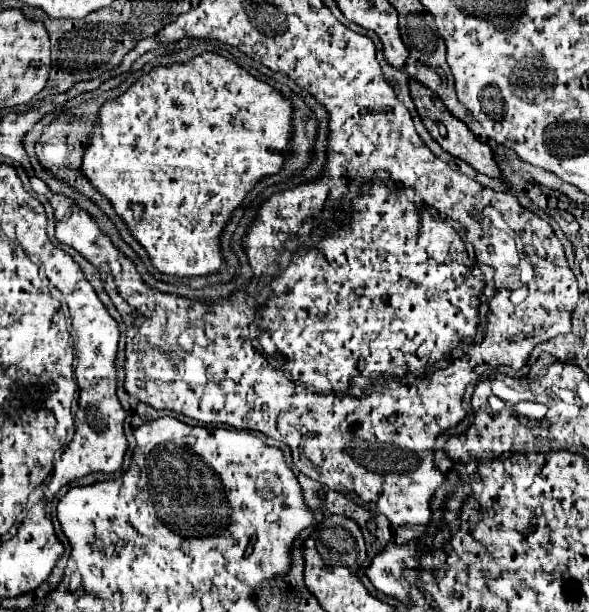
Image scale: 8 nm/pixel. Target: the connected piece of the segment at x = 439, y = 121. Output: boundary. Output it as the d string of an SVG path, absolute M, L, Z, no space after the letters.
M410 80L410 94L412 94L414 106L416 106L416 110L418 110L420 118L422 118L422 122L424 122L426 130L430 132L430 136L432 136L448 154L452 154L454 158L458 158L458 160L470 164L470 166L472 166L476 172L480 172L480 174L486 174L486 176L498 178L498 180L504 178L504 176L500 174L500 168L498 168L496 160L494 160L492 148L490 148L488 144L476 140L476 136L470 132L470 128L468 128L462 120L454 118L454 116L446 110L446 106L440 102L440 98L438 98L432 90L428 90L426 86L422 86L422 84L416 82L416 80Z

